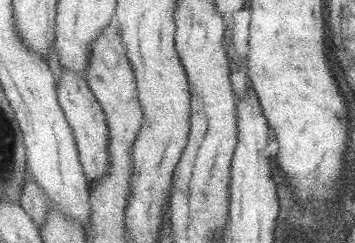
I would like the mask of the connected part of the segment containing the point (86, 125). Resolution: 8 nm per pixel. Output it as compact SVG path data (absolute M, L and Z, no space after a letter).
M63 66L61 70L62 74L58 82L59 101L73 127L85 174L91 182L98 181L108 173L109 168L109 144L111 143L107 113L93 90L89 89L88 81L83 80L83 75L73 69L65 69Z

